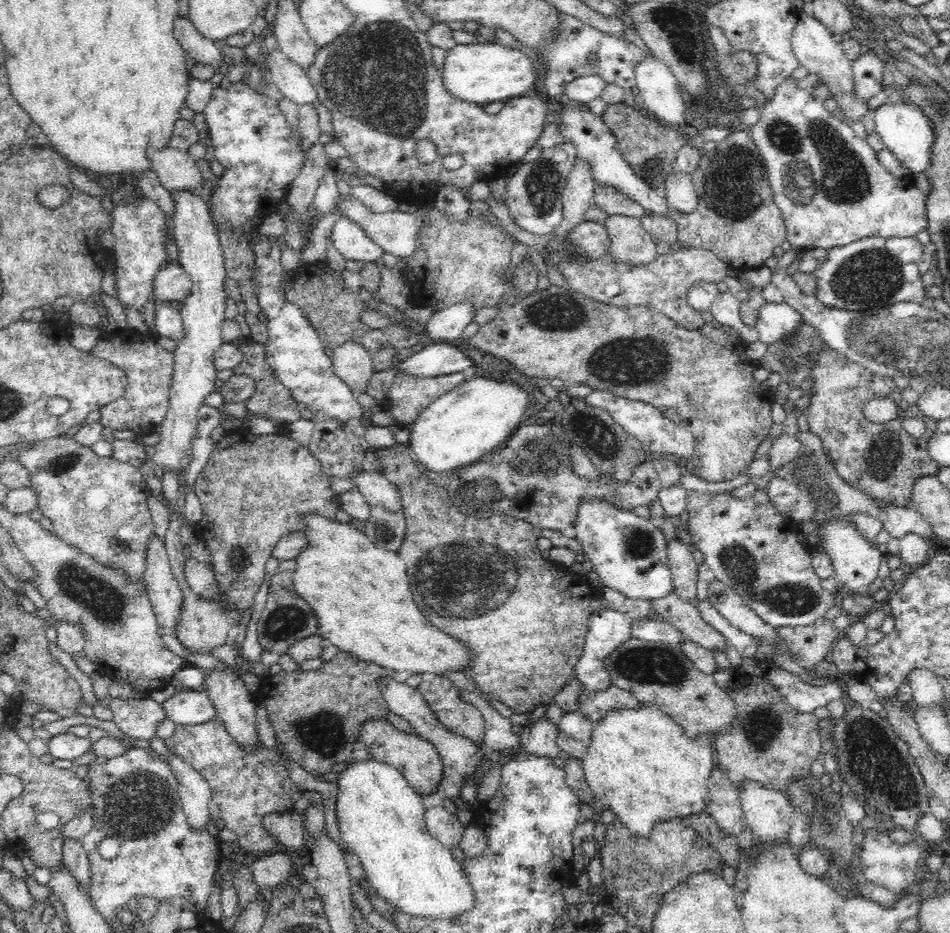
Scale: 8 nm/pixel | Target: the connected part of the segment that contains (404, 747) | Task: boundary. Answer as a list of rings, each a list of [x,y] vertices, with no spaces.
[[[372,720],[364,724],[359,739],[366,743],[369,754],[379,762],[394,767],[400,771],[408,785],[420,796],[434,796],[437,787],[443,780],[444,765],[439,752],[433,744],[426,744],[424,740],[413,732],[405,733],[385,720]]]

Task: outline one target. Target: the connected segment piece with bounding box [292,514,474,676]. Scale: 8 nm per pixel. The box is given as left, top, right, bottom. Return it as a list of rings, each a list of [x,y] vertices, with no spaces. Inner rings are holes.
[[[304,515],[304,533],[306,533],[306,541],[308,546],[300,552],[299,556],[296,556],[296,570],[294,572],[292,583],[295,584],[295,591],[304,600],[308,601],[308,605],[312,607],[312,611],[316,613],[318,617],[319,630],[317,634],[330,644],[334,644],[340,651],[348,652],[357,656],[360,660],[364,660],[368,663],[377,664],[377,666],[384,666],[394,672],[408,672],[408,674],[438,674],[438,676],[444,676],[448,672],[464,672],[464,668],[468,668],[474,660],[474,655],[468,649],[468,644],[464,643],[460,639],[452,638],[452,635],[440,631],[428,621],[427,616],[420,610],[417,602],[412,596],[411,584],[407,573],[407,564],[400,558],[400,555],[396,552],[390,552],[383,548],[378,548],[365,533],[359,532],[351,522],[342,523],[335,519],[328,519],[320,515]]]

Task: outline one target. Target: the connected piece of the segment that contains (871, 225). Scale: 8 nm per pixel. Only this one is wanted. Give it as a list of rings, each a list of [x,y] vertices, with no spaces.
[[[788,77],[775,88],[775,93],[767,99],[764,107],[759,109],[757,122],[750,126],[750,135],[754,143],[756,143],[758,151],[762,153],[764,163],[766,163],[766,172],[768,173],[768,180],[770,180],[773,200],[776,206],[780,207],[780,211],[782,211],[782,216],[787,226],[787,240],[794,249],[825,248],[826,250],[831,250],[832,248],[842,248],[860,239],[874,238],[874,236],[879,236],[879,238],[913,238],[928,229],[926,195],[916,187],[911,175],[899,179],[890,174],[888,169],[884,168],[884,165],[880,163],[880,160],[876,157],[876,151],[868,145],[866,139],[858,137],[852,131],[850,125],[832,116],[829,107],[825,106],[820,100],[816,100],[809,89],[798,86],[796,78]]]

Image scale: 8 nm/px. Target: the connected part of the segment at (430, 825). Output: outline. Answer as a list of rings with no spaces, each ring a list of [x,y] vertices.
[[[441,803],[426,812],[425,824],[430,834],[448,848],[459,846],[466,828],[457,814],[445,810]]]

